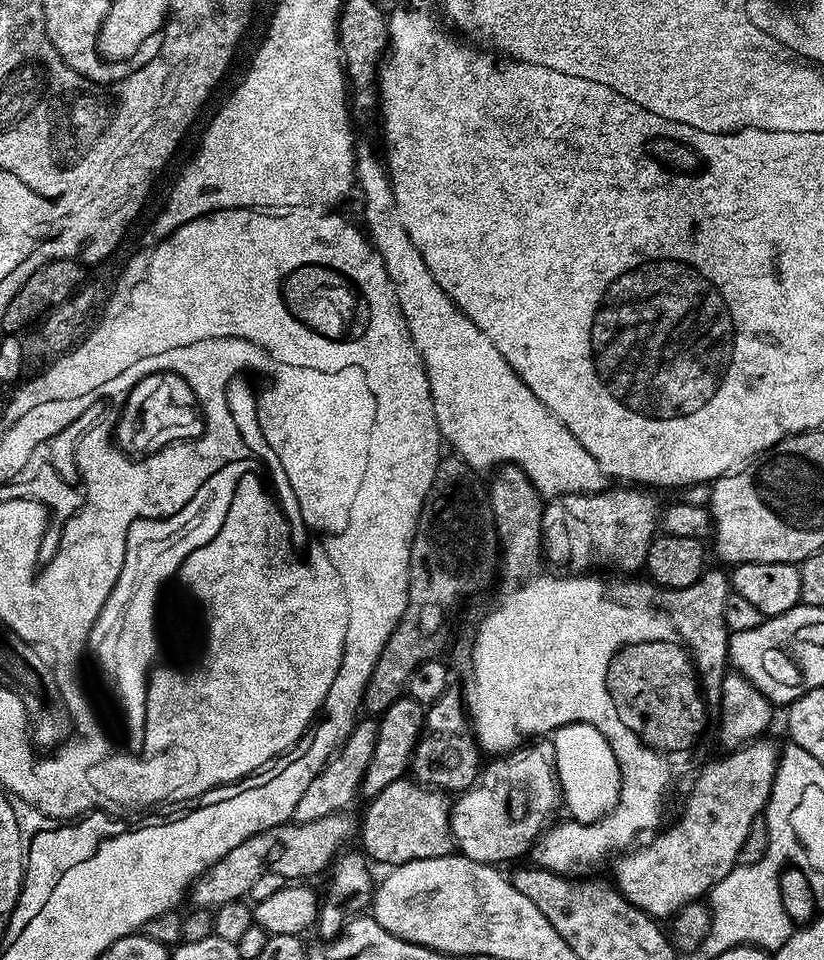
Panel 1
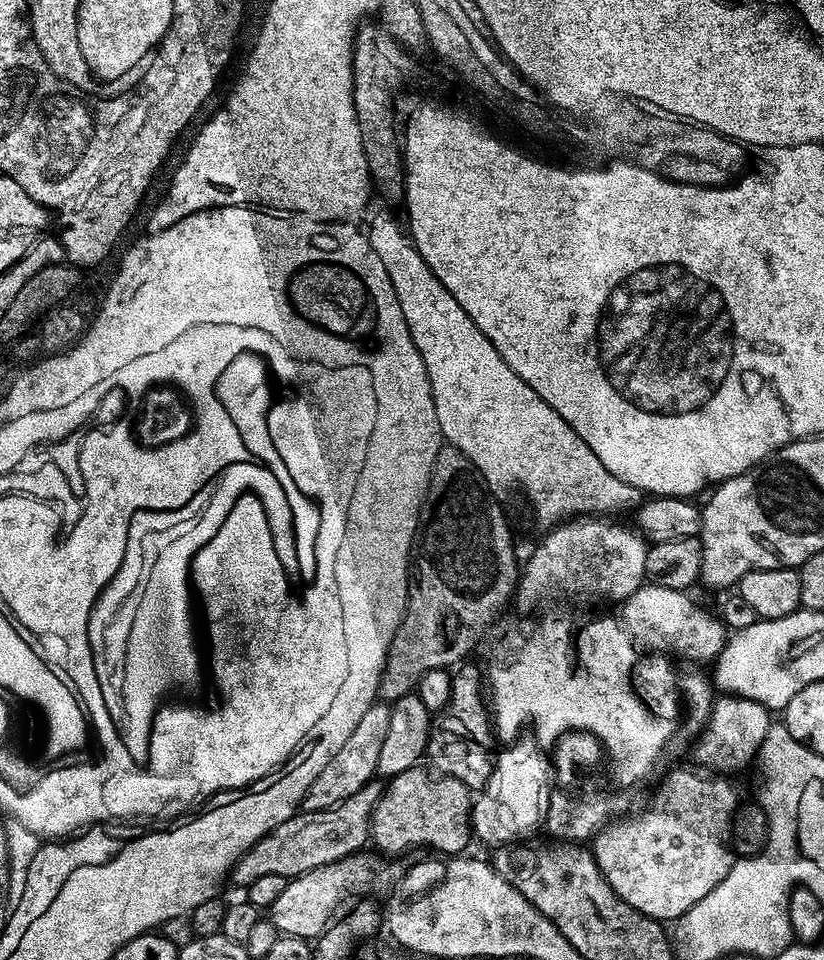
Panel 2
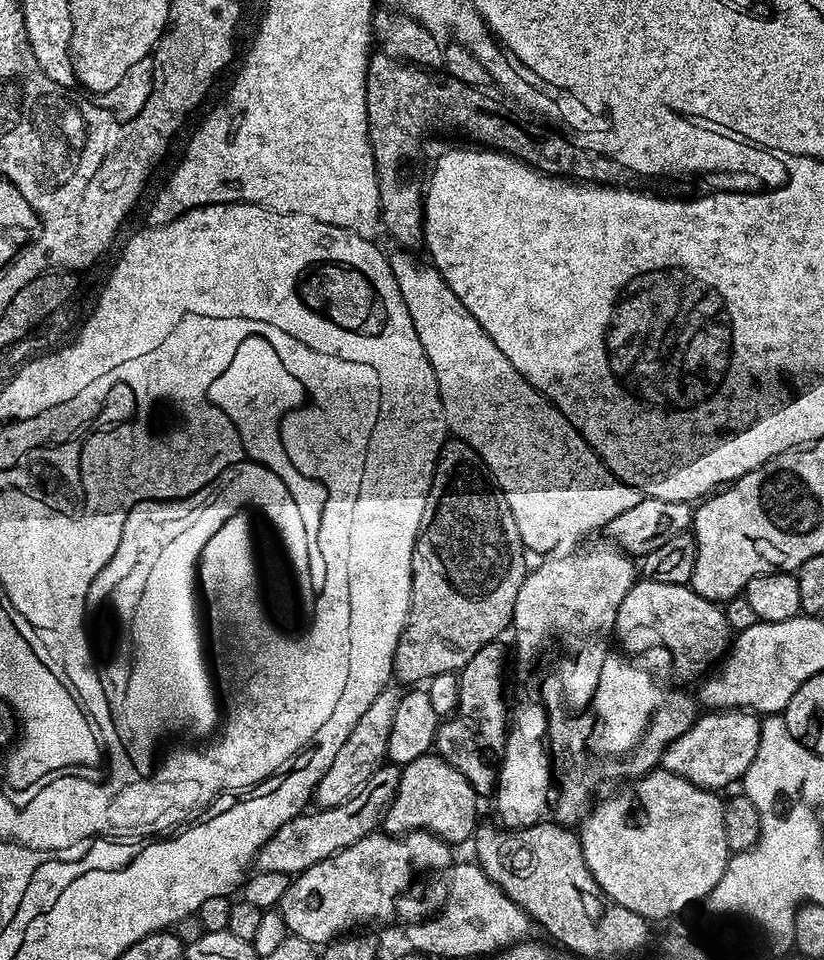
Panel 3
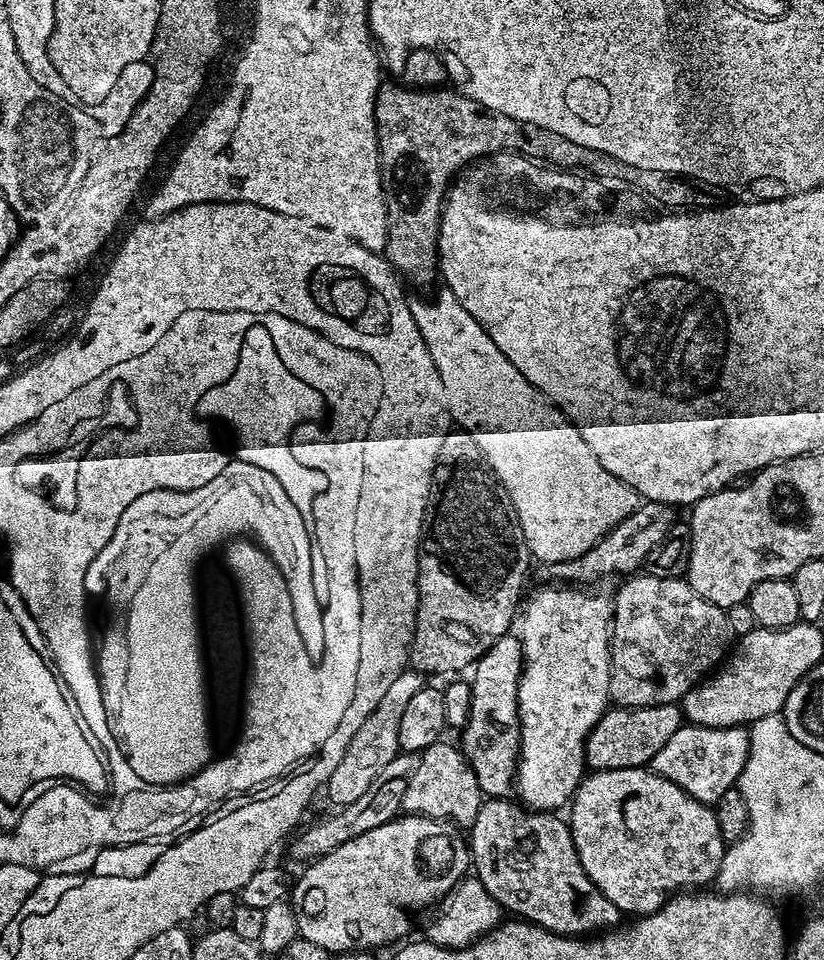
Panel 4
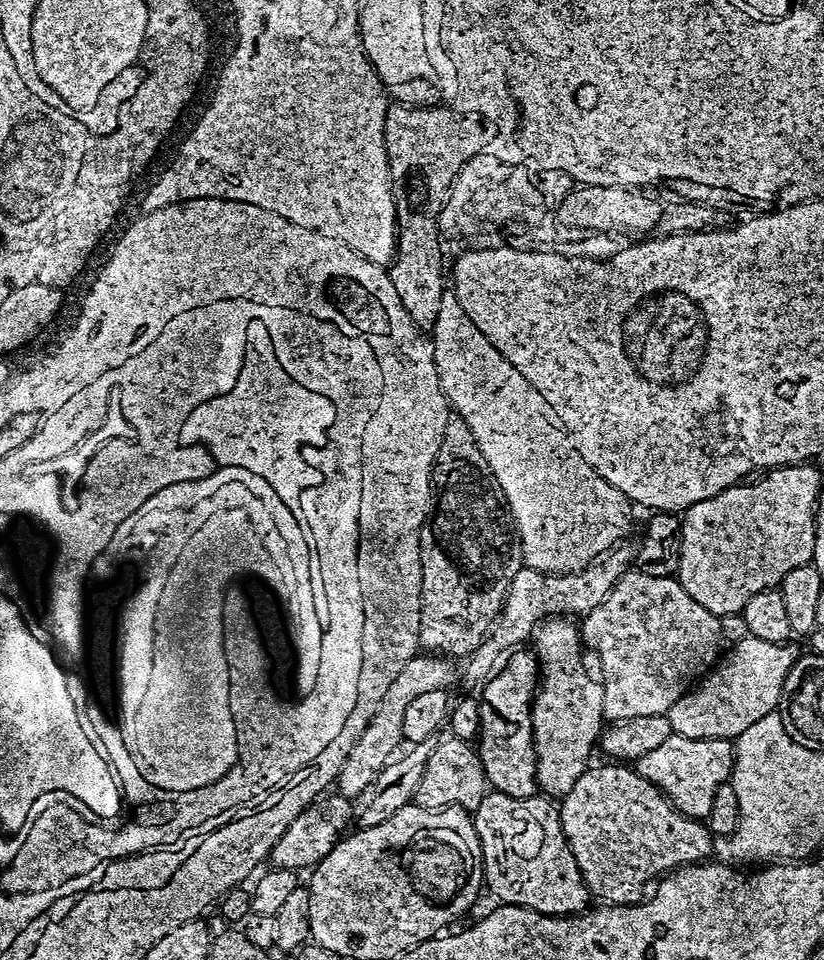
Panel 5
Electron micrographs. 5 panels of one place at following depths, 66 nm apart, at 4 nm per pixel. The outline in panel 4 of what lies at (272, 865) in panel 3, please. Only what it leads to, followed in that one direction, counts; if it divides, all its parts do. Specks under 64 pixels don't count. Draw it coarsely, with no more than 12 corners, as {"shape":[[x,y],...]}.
{"shape":[[399,753],[361,798],[302,831],[310,862],[401,811],[419,755]]}

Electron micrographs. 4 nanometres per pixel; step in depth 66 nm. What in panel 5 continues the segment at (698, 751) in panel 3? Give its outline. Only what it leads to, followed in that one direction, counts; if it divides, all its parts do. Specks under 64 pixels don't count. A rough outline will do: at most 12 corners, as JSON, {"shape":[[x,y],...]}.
{"shape":[[672,736],[634,767],[707,821],[732,778],[731,740]]}

